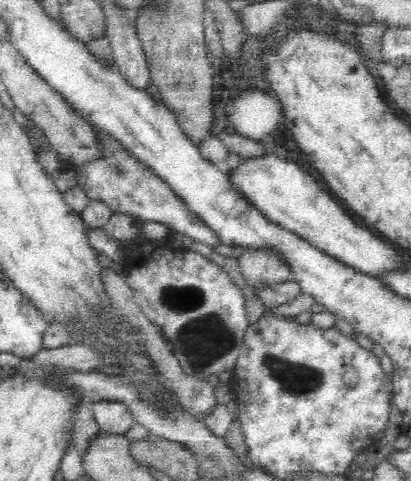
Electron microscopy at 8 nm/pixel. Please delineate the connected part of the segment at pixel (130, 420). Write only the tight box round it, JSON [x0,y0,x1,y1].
[90,401,138,435]

